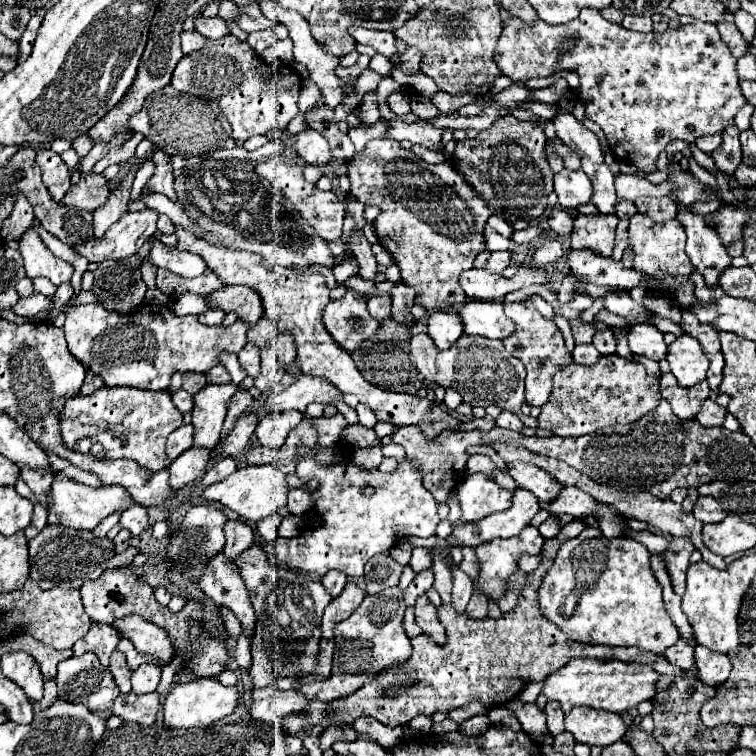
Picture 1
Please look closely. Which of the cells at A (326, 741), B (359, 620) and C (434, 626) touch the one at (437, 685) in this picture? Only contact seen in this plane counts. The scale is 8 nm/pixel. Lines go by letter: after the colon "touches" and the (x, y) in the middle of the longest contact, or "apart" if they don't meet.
A: touches (342, 722)
B: touches (377, 674)
C: touches (443, 627)

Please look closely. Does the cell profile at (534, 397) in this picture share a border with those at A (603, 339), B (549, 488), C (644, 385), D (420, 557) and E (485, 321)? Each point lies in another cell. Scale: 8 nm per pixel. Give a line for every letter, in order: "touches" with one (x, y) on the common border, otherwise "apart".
A: apart
B: apart
C: touches (552, 382)
D: apart
E: touches (509, 319)

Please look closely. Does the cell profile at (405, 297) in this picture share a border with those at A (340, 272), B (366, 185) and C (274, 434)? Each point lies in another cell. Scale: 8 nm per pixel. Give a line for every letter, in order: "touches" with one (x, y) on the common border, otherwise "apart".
A: apart
B: touches (412, 290)
C: apart

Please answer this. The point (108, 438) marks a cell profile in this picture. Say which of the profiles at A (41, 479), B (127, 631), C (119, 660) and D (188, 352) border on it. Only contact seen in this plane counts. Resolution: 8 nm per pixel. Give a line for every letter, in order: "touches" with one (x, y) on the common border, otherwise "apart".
A: apart
B: apart
C: apart
D: touches (136, 387)

